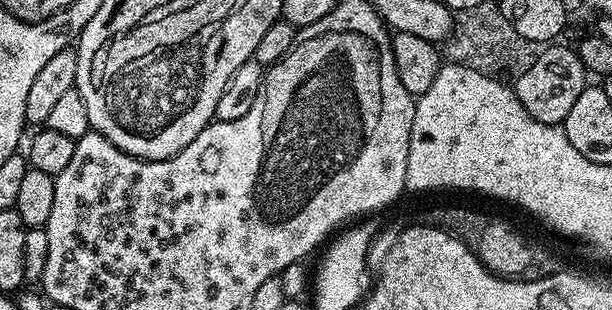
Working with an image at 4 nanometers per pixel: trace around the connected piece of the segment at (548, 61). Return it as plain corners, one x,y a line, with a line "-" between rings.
548,44
537,53
534,64
514,79
514,89
522,108
542,124
560,126
566,120
574,100
582,96
586,85
586,71
582,60
571,45

